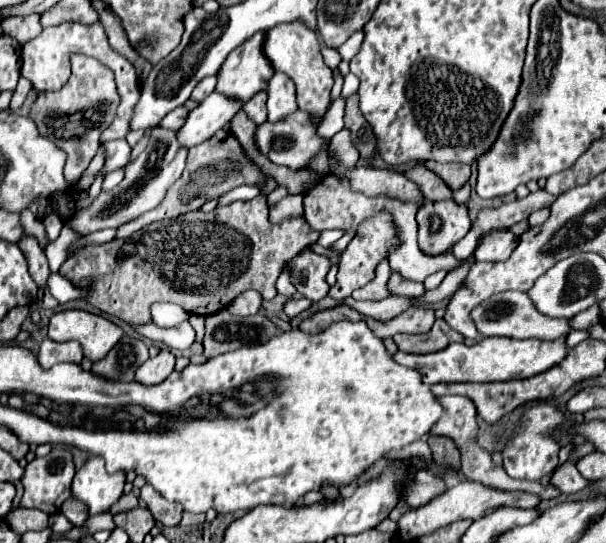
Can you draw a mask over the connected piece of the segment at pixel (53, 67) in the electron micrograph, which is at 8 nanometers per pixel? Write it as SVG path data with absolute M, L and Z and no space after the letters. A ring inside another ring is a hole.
M67 21L67 23L61 23L61 25L55 25L55 27L45 27L43 33L35 39L31 39L29 43L25 43L21 47L21 59L23 59L23 67L21 67L21 75L27 77L33 87L37 91L45 91L45 89L51 89L51 91L57 91L61 89L67 79L69 79L69 71L71 71L71 61L69 61L69 55L71 53L83 53L83 55L89 55L89 57L95 57L99 59L105 67L109 67L113 73L115 73L115 81L117 81L117 89L121 93L121 105L117 109L117 117L115 121L109 125L109 129L105 129L101 133L101 141L111 141L111 139L121 139L129 133L129 117L133 117L133 105L137 105L137 97L141 97L141 91L139 91L139 81L137 81L137 75L135 75L135 67L121 55L117 55L109 43L107 43L107 35L101 27L101 23L91 23L91 25L85 25L85 23L73 23L73 21Z

